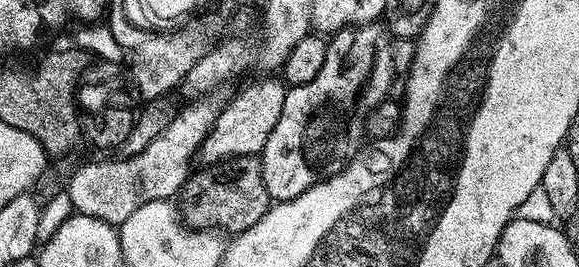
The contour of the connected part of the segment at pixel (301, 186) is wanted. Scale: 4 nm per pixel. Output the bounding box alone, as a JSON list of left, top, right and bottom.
[260,23,396,202]

